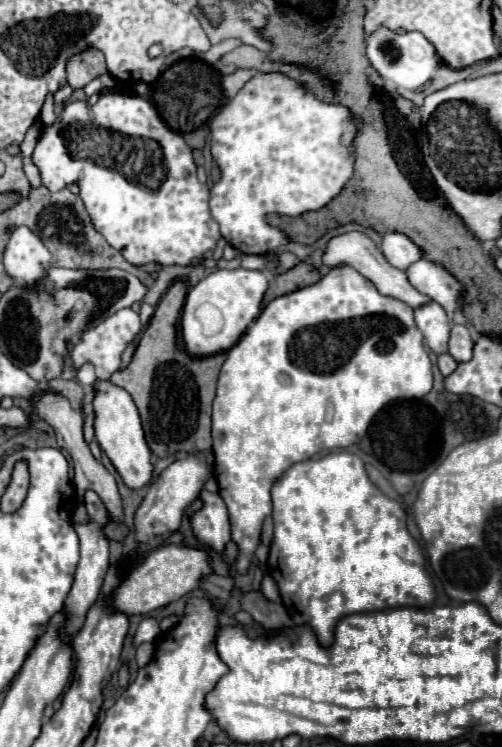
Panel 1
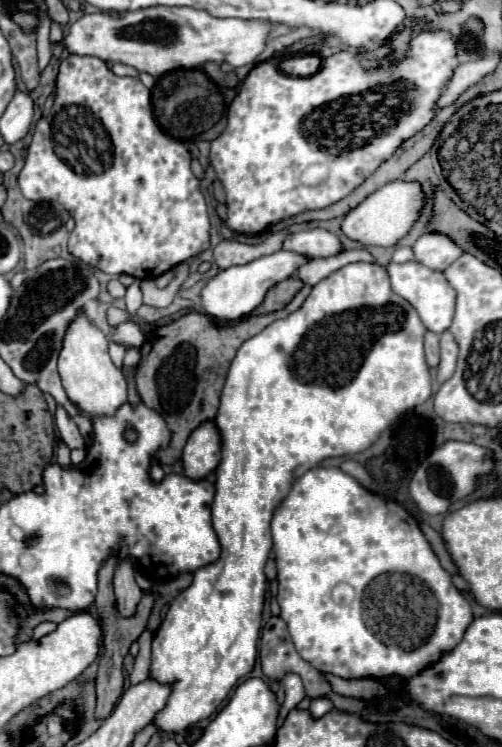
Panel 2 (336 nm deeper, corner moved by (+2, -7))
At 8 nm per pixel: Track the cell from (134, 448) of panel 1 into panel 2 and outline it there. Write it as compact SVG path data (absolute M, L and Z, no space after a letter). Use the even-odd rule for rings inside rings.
M79 311L65 329L57 369L67 397L89 417L113 415L127 401L127 383L121 369L117 369L109 357L109 339L87 319L85 311Z

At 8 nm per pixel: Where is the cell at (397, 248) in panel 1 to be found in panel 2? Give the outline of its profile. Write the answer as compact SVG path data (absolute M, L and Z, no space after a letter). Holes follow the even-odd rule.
M425 233L423 237L417 239L413 251L415 251L415 261L437 271L445 271L455 259L463 255L461 247L457 247L453 239L441 233Z

